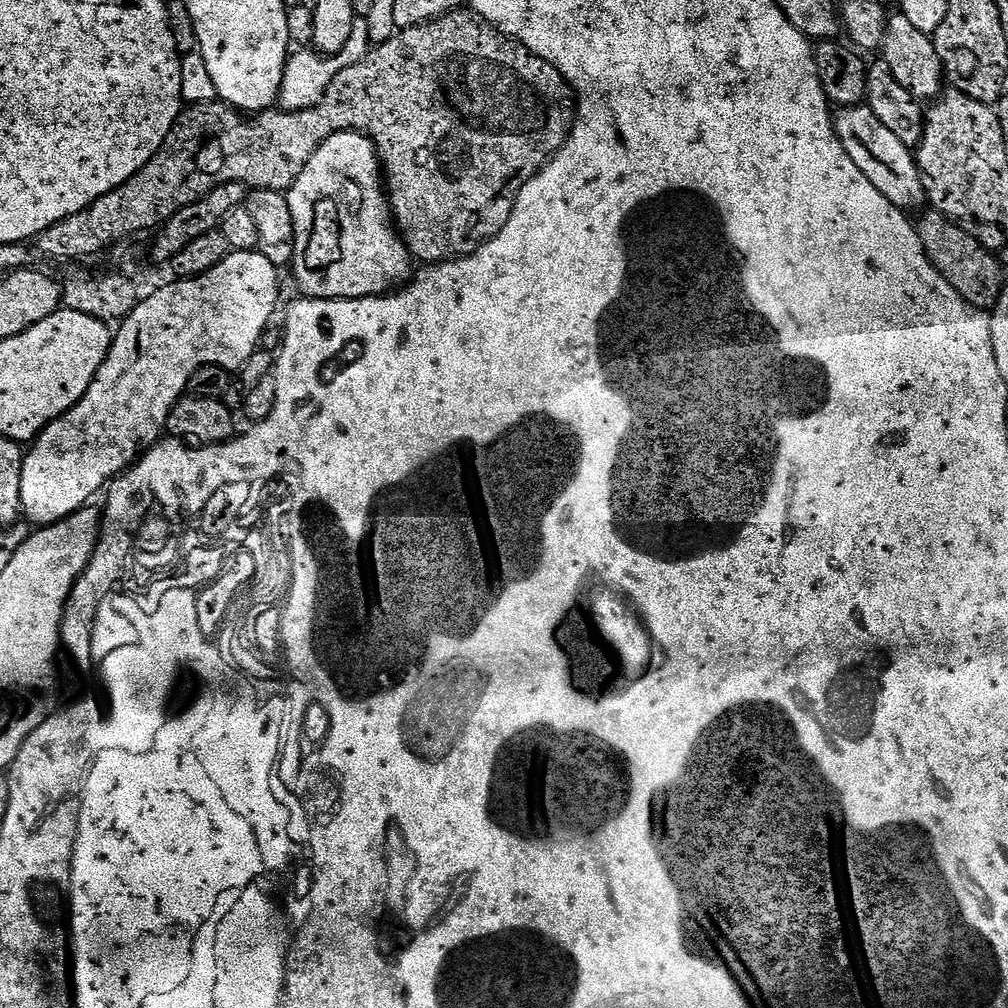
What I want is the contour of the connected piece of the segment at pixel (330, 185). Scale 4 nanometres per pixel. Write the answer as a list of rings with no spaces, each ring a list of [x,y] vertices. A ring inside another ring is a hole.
[[[333,132],[317,144],[315,154],[308,159],[308,165],[300,171],[300,177],[292,183],[286,197],[295,231],[300,234],[308,232],[304,260],[296,264],[296,280],[308,291],[305,293],[309,297],[317,300],[357,300],[367,296],[382,296],[409,279],[408,271],[414,265],[414,260],[394,227],[390,201],[382,183],[380,154],[371,138],[363,132]],[[359,240],[364,240],[364,260],[335,260],[332,257],[332,247],[352,248]]]

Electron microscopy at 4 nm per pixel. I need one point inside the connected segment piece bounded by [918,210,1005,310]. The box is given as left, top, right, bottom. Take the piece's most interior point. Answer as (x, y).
(968, 266)

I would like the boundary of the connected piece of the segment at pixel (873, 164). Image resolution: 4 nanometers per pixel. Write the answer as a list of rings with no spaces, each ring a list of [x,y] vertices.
[[[856,102],[851,106],[844,106],[841,112],[834,116],[836,137],[842,142],[846,154],[850,154],[850,162],[870,178],[874,190],[878,190],[895,208],[911,210],[923,209],[926,204],[924,187],[920,181],[920,167],[916,165],[913,149],[907,148],[888,127],[882,126],[882,121],[875,116],[863,103]]]

